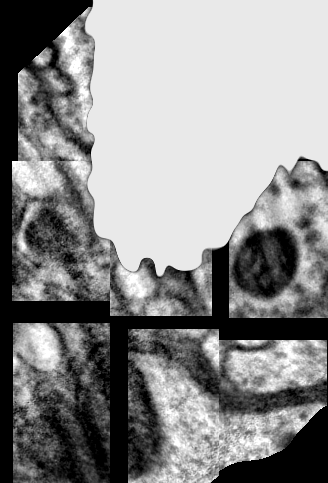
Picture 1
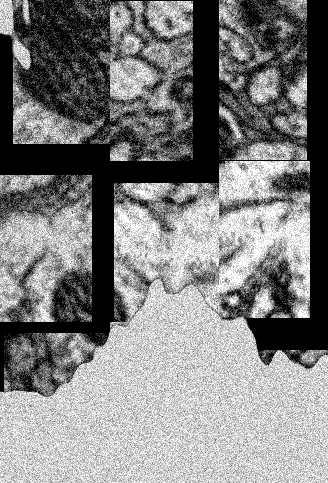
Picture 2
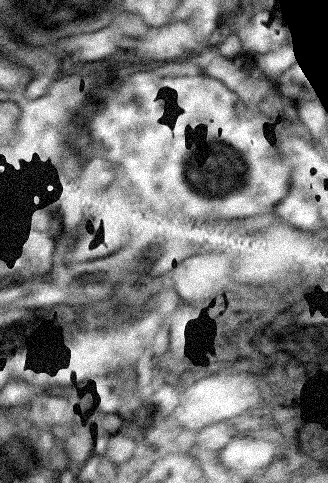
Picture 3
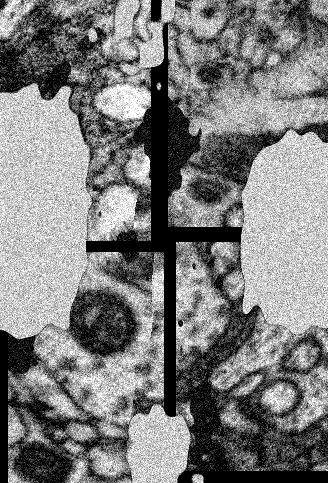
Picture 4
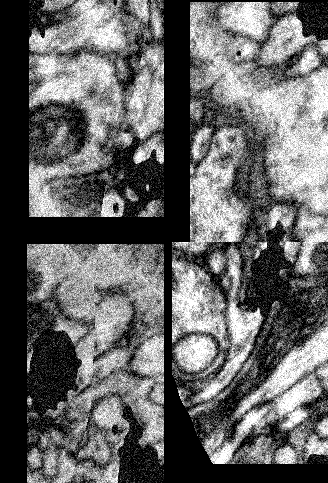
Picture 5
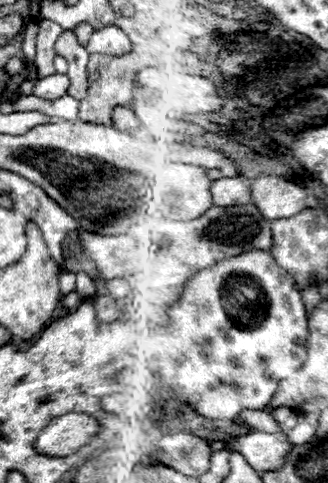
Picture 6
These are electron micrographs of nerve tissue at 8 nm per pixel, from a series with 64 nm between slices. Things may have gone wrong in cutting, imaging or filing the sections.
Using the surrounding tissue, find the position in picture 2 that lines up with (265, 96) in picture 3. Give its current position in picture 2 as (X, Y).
(23, 359)

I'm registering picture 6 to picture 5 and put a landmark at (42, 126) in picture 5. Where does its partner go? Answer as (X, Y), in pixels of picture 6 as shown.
(242, 311)

